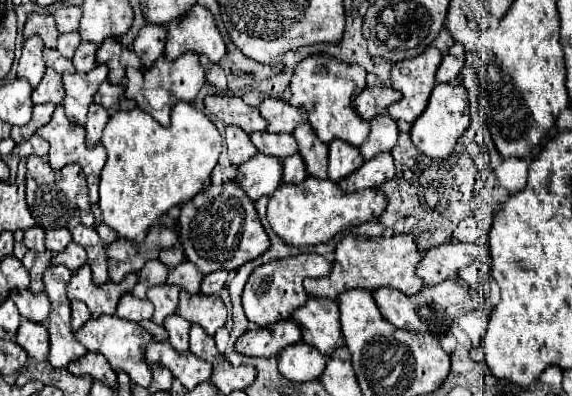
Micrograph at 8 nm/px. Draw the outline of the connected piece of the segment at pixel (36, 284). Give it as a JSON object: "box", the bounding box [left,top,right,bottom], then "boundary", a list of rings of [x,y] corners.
{"box":[23,250,53,294],"boundary":[[[29,250],[29,252],[25,254],[23,266],[25,266],[25,268],[29,270],[29,274],[31,274],[31,286],[29,286],[29,290],[31,290],[33,294],[43,292],[43,272],[45,272],[45,268],[49,266],[51,258],[53,258],[53,252],[49,252],[49,250],[45,250],[45,252],[41,252],[41,254]]]}

